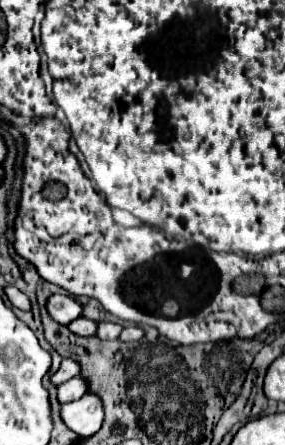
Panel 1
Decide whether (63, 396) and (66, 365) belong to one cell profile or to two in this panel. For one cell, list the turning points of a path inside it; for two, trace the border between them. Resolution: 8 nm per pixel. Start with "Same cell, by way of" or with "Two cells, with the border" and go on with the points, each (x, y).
Two cells, with the border (58, 387), (61, 386), (61, 384), (64, 384), (65, 382), (71, 380), (71, 378), (75, 378), (75, 376), (80, 375)

